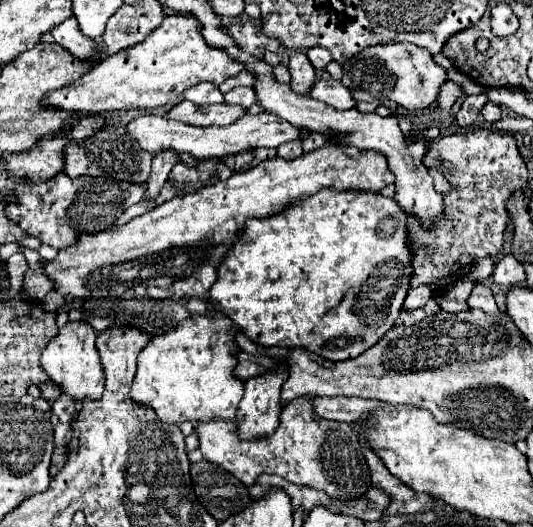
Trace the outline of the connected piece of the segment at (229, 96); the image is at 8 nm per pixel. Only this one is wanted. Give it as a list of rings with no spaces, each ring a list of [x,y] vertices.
[[[237,87],[229,93],[225,93],[225,101],[231,105],[241,105],[249,109],[255,103],[255,91],[251,87]]]

